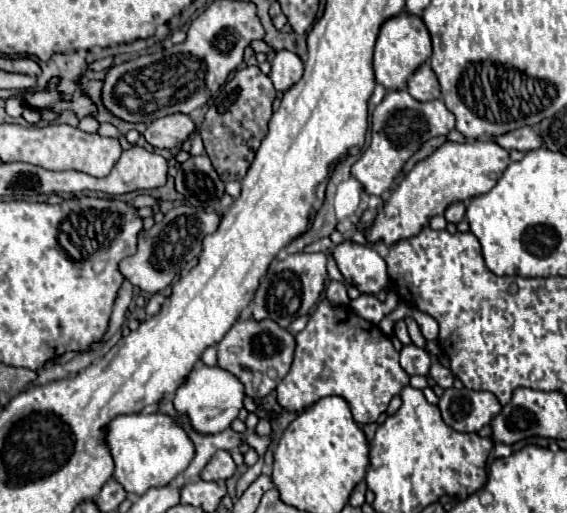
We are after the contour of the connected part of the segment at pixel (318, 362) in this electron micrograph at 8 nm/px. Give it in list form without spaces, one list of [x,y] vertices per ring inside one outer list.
[[[329,300],[319,302],[317,310],[311,314],[309,324],[305,330],[295,334],[295,352],[293,352],[293,364],[289,374],[281,380],[281,386],[277,386],[277,398],[283,410],[289,412],[301,412],[313,402],[325,398],[325,396],[341,396],[349,402],[353,418],[359,424],[377,422],[379,414],[383,414],[391,402],[393,396],[401,394],[401,390],[409,384],[409,374],[401,370],[397,350],[393,342],[379,330],[379,326],[363,320],[357,316],[351,306],[333,306]]]

